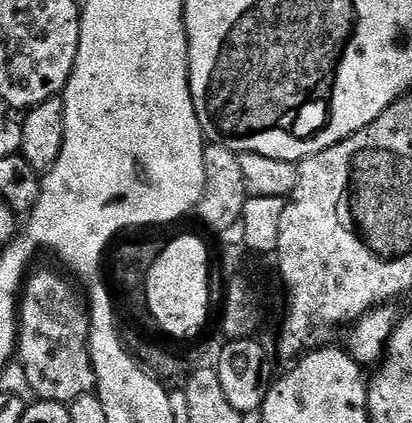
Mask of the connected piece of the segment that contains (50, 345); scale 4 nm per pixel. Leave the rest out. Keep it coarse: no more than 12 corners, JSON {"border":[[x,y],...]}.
{"border":[[26,278],[16,362],[46,403],[94,394],[87,303]]}

